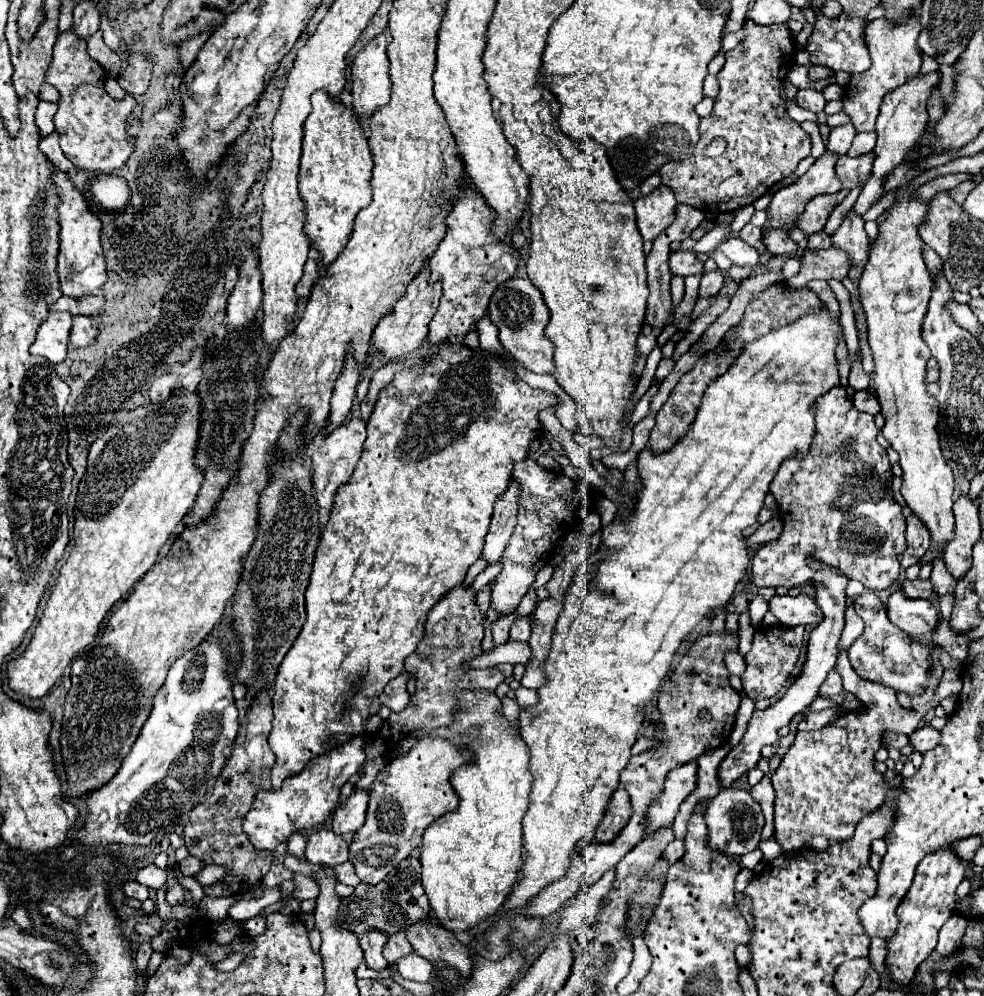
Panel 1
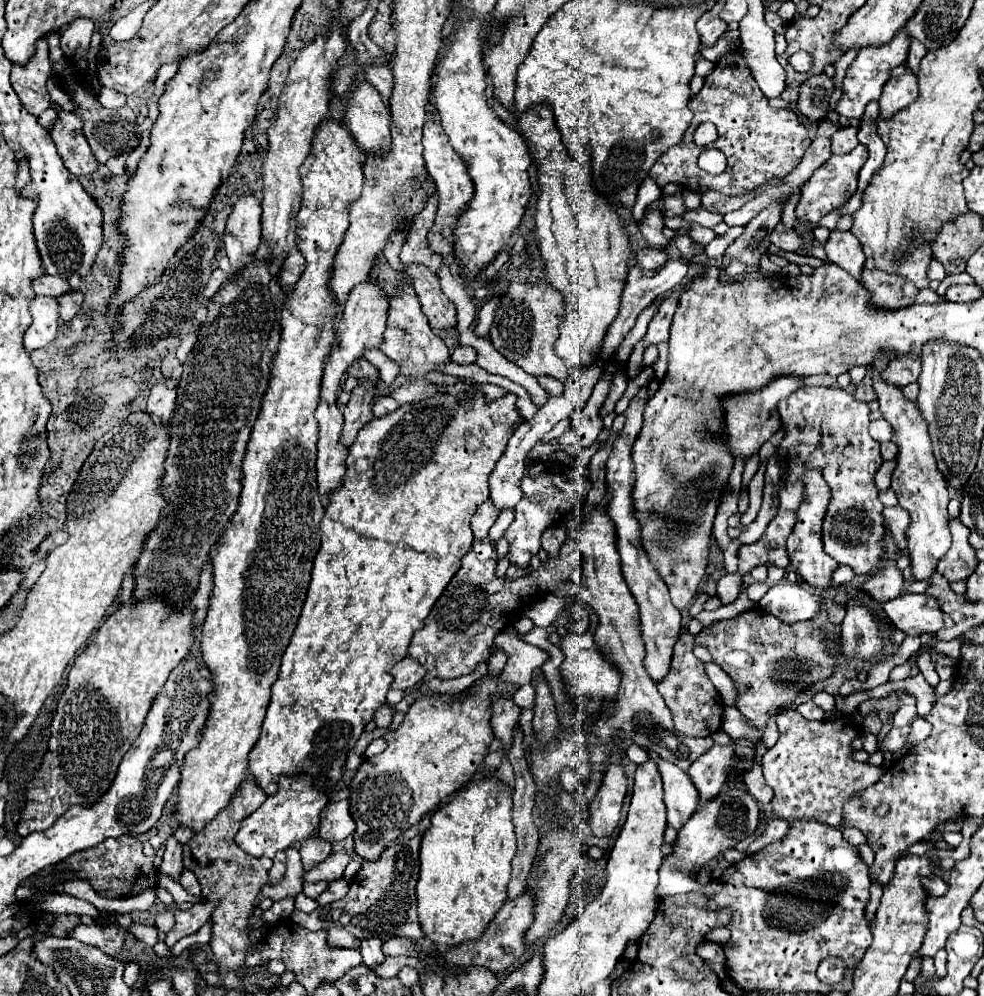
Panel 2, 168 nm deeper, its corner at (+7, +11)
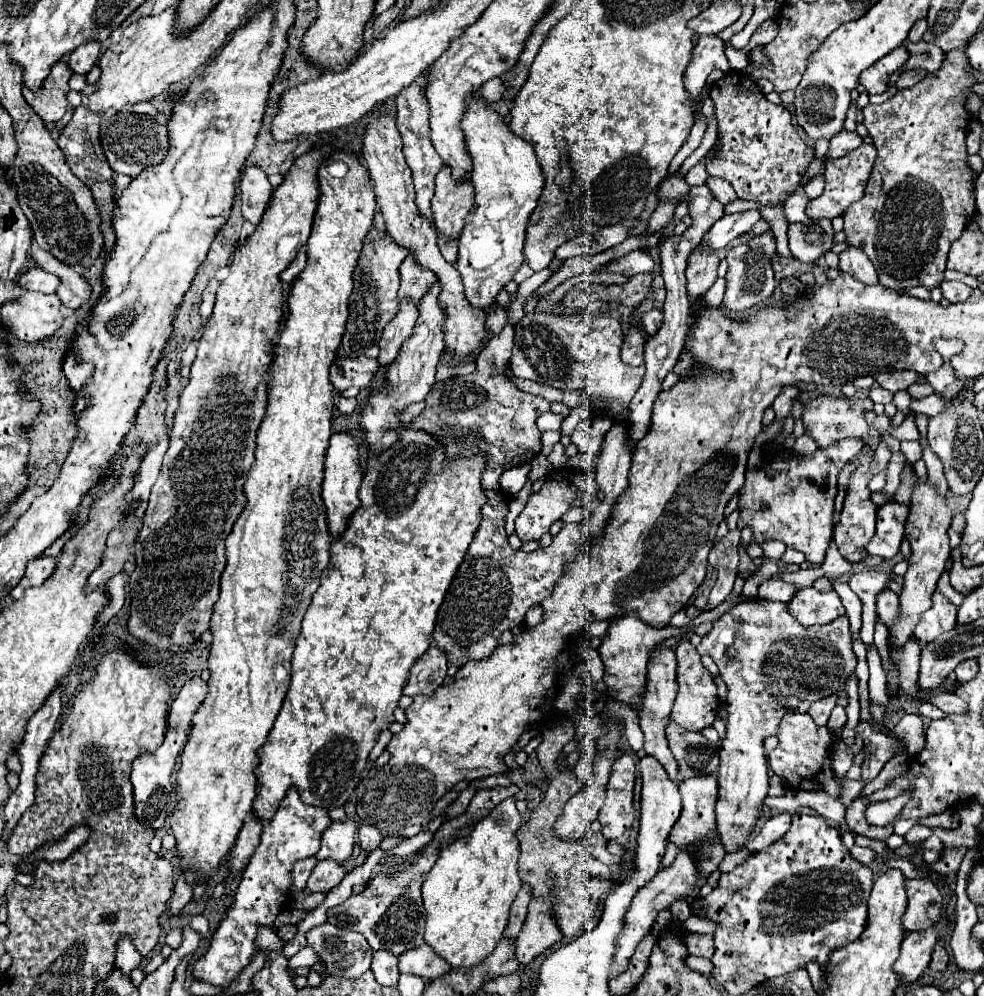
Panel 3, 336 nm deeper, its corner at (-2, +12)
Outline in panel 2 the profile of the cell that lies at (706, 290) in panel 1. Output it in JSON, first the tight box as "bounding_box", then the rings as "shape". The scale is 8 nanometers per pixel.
{"bounding_box":[642,283,688,345],"shape":[[[682,283],[682,287],[674,289],[674,291],[662,301],[658,313],[654,315],[654,319],[652,319],[650,325],[648,325],[648,333],[646,333],[644,339],[642,339],[646,345],[656,345],[656,343],[660,343],[660,341],[668,341],[668,329],[670,329],[670,323],[672,323],[672,315],[674,315],[674,311],[676,311],[678,299],[680,299],[680,295],[686,291],[686,287],[688,287],[688,283]]]}

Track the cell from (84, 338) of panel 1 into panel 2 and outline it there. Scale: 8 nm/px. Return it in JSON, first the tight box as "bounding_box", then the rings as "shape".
{"bounding_box":[58,289,82,323],"shape":[[[76,289],[74,293],[66,295],[66,297],[58,297],[60,303],[60,319],[64,323],[70,323],[70,319],[80,311],[82,307],[82,293]]]}

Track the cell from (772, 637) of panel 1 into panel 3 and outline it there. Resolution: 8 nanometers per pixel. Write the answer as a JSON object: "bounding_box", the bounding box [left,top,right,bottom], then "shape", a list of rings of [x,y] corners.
{"bounding_box":[697,600,857,852],"shape":[[[745,600],[741,604],[735,604],[731,610],[727,610],[713,626],[713,630],[703,636],[701,644],[697,646],[699,654],[707,654],[715,660],[719,674],[723,682],[727,684],[727,734],[719,742],[719,756],[721,764],[717,770],[717,784],[719,784],[719,798],[715,804],[715,816],[717,816],[717,832],[725,846],[725,852],[737,852],[745,848],[745,842],[749,834],[753,832],[761,810],[763,800],[769,790],[769,768],[767,768],[767,756],[763,748],[765,736],[771,736],[779,728],[779,720],[785,714],[807,714],[809,706],[815,700],[827,698],[831,694],[837,694],[845,680],[853,674],[857,656],[851,648],[851,630],[849,630],[849,618],[839,616],[829,624],[807,628],[801,626],[787,610],[787,604],[783,602],[769,602],[769,600]]]}

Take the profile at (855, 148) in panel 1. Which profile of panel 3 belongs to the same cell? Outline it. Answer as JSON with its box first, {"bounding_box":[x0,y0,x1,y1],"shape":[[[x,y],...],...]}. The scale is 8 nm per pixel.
{"bounding_box":[827,130,861,160],"shape":[[[841,130],[837,136],[833,136],[829,140],[829,150],[827,150],[827,158],[833,160],[833,158],[841,158],[845,156],[847,152],[855,150],[861,146],[861,136],[857,132],[847,132],[847,130]]]}

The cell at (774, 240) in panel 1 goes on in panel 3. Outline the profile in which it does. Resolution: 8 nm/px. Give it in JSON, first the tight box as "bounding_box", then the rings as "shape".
{"bounding_box":[789,224,833,264],"shape":[[[789,224],[789,250],[795,260],[813,264],[827,250],[831,250],[833,240],[817,224]]]}

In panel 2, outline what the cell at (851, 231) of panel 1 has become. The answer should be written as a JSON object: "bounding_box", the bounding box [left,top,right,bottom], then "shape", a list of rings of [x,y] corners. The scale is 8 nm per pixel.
{"bounding_box":[826,231,864,279],"shape":[[[830,231],[830,237],[826,241],[826,255],[830,263],[848,271],[854,279],[860,277],[864,265],[864,251],[852,231]]]}

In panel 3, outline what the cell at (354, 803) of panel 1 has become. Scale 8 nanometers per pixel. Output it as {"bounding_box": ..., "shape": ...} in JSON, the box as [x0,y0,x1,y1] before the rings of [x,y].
{"bounding_box":[315,820,357,866],"shape":[[[345,820],[345,822],[333,822],[327,832],[323,834],[321,850],[315,854],[317,860],[335,860],[337,864],[345,866],[347,860],[353,854],[353,848],[357,844],[357,822]]]}

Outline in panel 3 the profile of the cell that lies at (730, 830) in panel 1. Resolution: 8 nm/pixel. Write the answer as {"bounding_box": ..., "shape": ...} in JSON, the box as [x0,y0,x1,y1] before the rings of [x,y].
{"bounding_box":[609,852,699,978],"shape":[[[679,852],[677,858],[673,860],[673,864],[669,868],[661,868],[653,880],[649,880],[643,888],[639,888],[639,892],[631,900],[629,910],[625,912],[623,930],[615,938],[615,958],[613,958],[613,966],[611,966],[609,978],[617,978],[621,972],[625,972],[625,968],[627,968],[627,964],[629,964],[635,948],[651,932],[657,912],[661,908],[671,906],[673,900],[685,898],[687,894],[691,894],[697,888],[697,878],[699,878],[699,872],[695,868],[695,856],[691,856],[691,852]]]}

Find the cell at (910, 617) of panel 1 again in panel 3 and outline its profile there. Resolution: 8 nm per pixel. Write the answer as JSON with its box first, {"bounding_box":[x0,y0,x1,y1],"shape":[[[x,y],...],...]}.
{"bounding_box":[915,592,957,644],"shape":[[[935,592],[931,610],[923,614],[923,620],[919,620],[915,628],[915,638],[919,644],[927,644],[935,640],[939,634],[955,628],[955,624],[957,624],[957,608],[941,592]]]}

